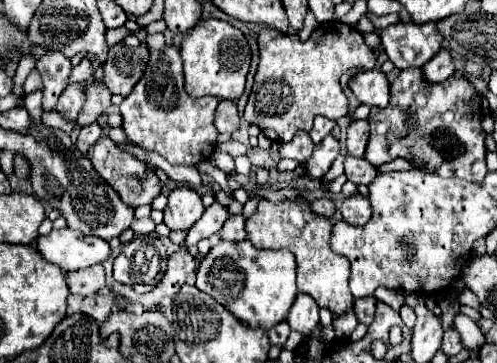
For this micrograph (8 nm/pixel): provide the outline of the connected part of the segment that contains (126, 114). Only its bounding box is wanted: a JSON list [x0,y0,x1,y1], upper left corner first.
[119,46,219,164]

